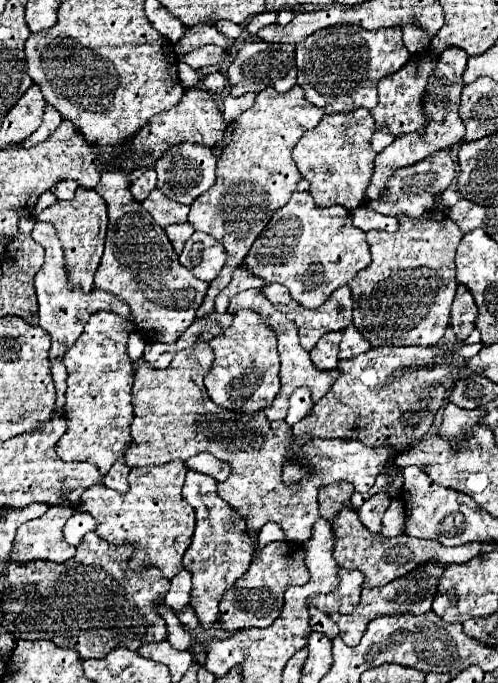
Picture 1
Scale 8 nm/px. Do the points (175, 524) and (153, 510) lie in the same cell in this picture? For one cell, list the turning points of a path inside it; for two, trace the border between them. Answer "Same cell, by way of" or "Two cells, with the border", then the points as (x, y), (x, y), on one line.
Same cell, by way of (159, 522)

